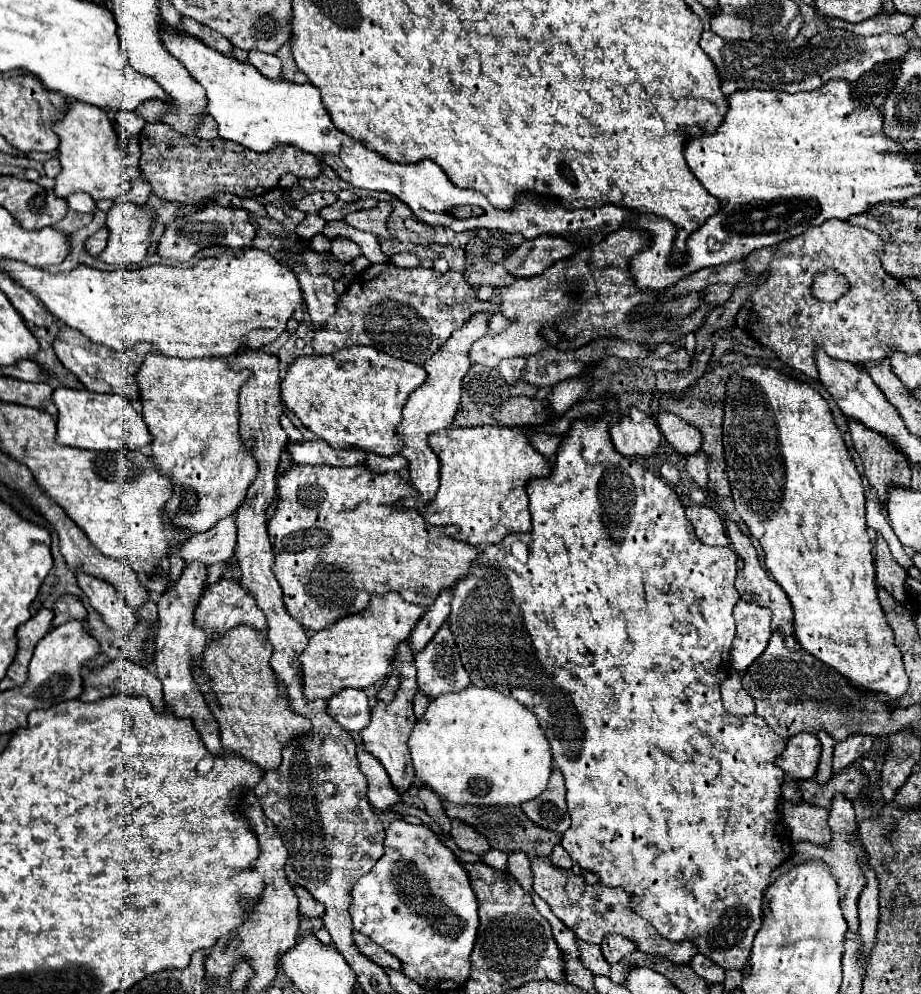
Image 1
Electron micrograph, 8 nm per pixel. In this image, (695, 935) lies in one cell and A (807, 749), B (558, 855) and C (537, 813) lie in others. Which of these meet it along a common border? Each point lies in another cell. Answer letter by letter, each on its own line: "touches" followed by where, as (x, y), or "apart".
A: touches (776, 758)
B: touches (566, 851)
C: touches (565, 796)

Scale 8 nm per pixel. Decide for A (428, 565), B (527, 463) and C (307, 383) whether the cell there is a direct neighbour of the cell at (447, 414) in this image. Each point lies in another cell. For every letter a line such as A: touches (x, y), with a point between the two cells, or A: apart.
A: touches (406, 497)
B: touches (438, 462)
C: touches (403, 407)

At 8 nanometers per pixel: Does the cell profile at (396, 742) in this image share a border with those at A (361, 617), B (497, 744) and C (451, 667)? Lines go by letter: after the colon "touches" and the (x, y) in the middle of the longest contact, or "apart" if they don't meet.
A: touches (394, 652)
B: touches (410, 752)
C: touches (416, 672)

